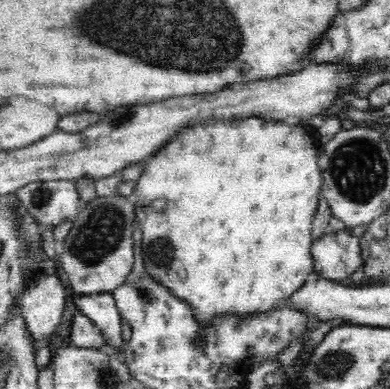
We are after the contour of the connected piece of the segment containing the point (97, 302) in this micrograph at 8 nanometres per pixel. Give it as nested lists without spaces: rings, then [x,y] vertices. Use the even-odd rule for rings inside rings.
[[[112,292],[108,294],[94,294],[94,296],[80,296],[76,300],[78,312],[84,312],[104,336],[106,348],[122,346],[122,314],[116,306],[116,298]]]

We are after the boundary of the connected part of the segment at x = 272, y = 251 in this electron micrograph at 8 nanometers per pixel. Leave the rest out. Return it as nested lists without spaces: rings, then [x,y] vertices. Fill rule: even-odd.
[[[260,118],[194,124],[162,146],[144,166],[146,170],[134,190],[138,198],[134,204],[136,220],[144,236],[142,252],[146,270],[194,312],[202,330],[216,324],[216,318],[238,316],[242,320],[278,310],[306,284],[306,278],[316,272],[312,258],[314,238],[310,230],[320,206],[320,168],[324,166],[318,142],[304,130],[304,124],[264,124]],[[160,198],[168,200],[162,212],[152,204]]]

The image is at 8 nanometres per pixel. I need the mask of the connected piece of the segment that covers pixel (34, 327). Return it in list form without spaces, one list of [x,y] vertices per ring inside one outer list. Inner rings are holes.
[[[44,274],[40,280],[30,280],[26,284],[22,294],[22,316],[36,342],[50,338],[60,326],[66,306],[64,290],[66,288],[56,274]]]

